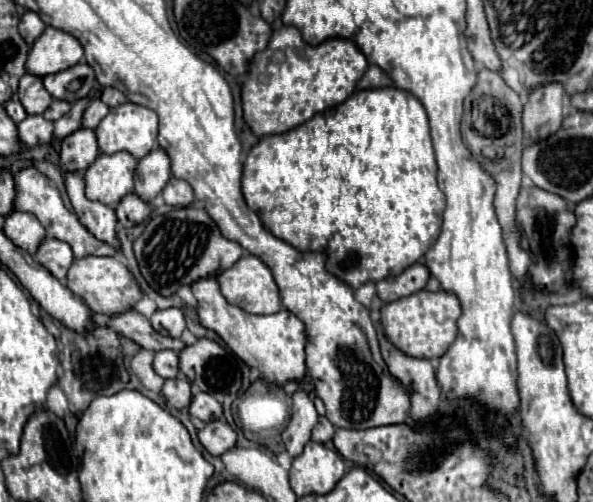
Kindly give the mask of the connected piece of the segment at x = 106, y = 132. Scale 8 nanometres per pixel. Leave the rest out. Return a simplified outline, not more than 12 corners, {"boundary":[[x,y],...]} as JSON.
{"boundary":[[126,102],[98,124],[100,152],[140,160],[156,146],[158,114]]}

